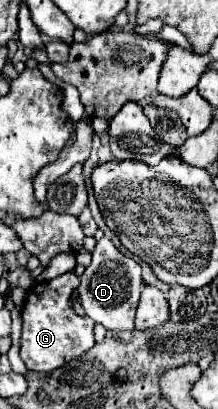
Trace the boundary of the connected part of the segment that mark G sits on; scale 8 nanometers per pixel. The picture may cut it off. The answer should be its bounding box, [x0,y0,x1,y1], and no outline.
[20,271,94,373]

